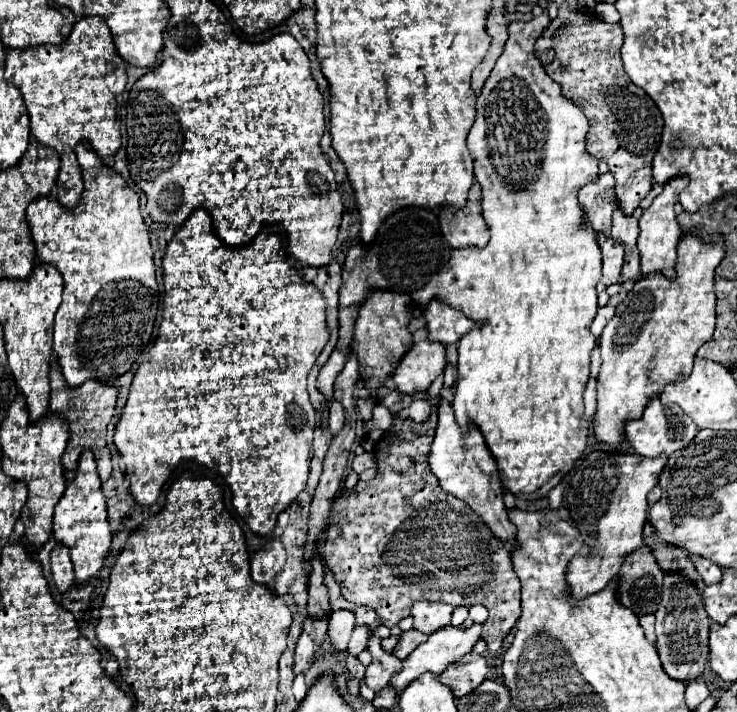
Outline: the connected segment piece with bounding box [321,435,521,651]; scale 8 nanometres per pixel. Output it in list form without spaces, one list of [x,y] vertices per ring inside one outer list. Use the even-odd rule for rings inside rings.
[[[411,435],[411,449],[401,449],[399,453],[397,453],[397,449],[387,449],[387,445],[383,443],[383,445],[379,445],[379,449],[377,449],[377,477],[373,479],[373,481],[367,481],[367,483],[363,483],[363,481],[359,481],[351,491],[345,491],[343,495],[339,495],[339,499],[335,499],[335,507],[331,509],[333,513],[331,513],[331,527],[327,529],[327,533],[325,533],[325,543],[323,543],[323,547],[321,547],[321,557],[325,559],[325,563],[331,567],[331,571],[333,571],[333,575],[335,575],[335,581],[339,583],[339,587],[341,587],[341,595],[343,595],[343,599],[345,601],[349,601],[349,603],[355,603],[355,605],[363,605],[363,607],[371,607],[371,609],[375,609],[377,611],[377,615],[383,619],[383,623],[387,625],[387,627],[395,627],[403,617],[409,617],[409,613],[411,613],[411,605],[415,603],[415,601],[421,601],[421,599],[425,599],[425,601],[441,601],[441,603],[449,603],[449,605],[455,605],[457,607],[457,603],[479,603],[479,605],[485,605],[487,609],[489,609],[489,619],[485,621],[485,625],[483,625],[483,635],[481,635],[481,639],[487,643],[487,649],[489,651],[497,651],[499,647],[501,647],[501,643],[503,643],[503,639],[505,639],[505,635],[511,631],[511,627],[517,623],[517,619],[519,619],[519,615],[521,615],[521,585],[519,585],[519,577],[515,575],[515,571],[513,571],[513,565],[511,565],[511,553],[509,553],[509,549],[505,547],[505,543],[501,543],[499,539],[495,539],[493,535],[491,535],[491,531],[487,529],[487,525],[485,523],[481,523],[481,519],[475,515],[475,511],[471,511],[463,501],[459,501],[459,499],[455,499],[453,495],[447,495],[445,491],[441,491],[441,487],[439,487],[439,481],[435,479],[435,475],[431,473],[431,469],[427,467],[427,457],[429,457],[429,447],[425,447],[425,443],[421,445],[419,441],[417,443],[413,443],[413,435]],[[463,579],[485,579],[485,581],[479,581],[477,585],[467,585],[467,587],[463,587]]]

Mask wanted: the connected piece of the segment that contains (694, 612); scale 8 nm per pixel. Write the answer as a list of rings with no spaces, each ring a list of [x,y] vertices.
[[[665,573],[663,581],[663,599],[659,605],[659,611],[655,615],[655,631],[657,631],[657,653],[661,657],[663,669],[671,679],[677,681],[693,681],[703,675],[707,667],[709,657],[709,625],[711,619],[705,613],[703,597],[695,589],[693,583],[689,583],[679,573]]]

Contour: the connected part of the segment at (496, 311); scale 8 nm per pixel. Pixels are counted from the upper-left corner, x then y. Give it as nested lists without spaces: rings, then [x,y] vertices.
[[[543,13],[527,23],[511,23],[509,25],[509,39],[505,43],[505,53],[499,57],[495,69],[491,71],[489,79],[485,81],[479,97],[477,97],[477,119],[471,127],[471,133],[467,137],[467,147],[475,157],[475,179],[483,189],[483,217],[489,225],[491,239],[487,247],[475,251],[475,249],[455,249],[451,251],[451,259],[447,265],[429,281],[427,289],[419,289],[415,293],[415,301],[423,307],[423,297],[435,297],[441,303],[447,303],[455,307],[457,311],[465,313],[473,321],[483,321],[479,329],[473,329],[471,333],[463,335],[459,341],[459,379],[455,387],[455,417],[461,427],[461,431],[467,429],[469,423],[473,423],[485,437],[485,443],[495,457],[499,465],[499,477],[503,489],[507,489],[513,495],[529,495],[541,489],[551,477],[555,475],[565,475],[571,471],[573,463],[581,459],[585,447],[587,447],[587,435],[589,435],[589,421],[583,417],[583,391],[585,383],[589,379],[589,359],[591,359],[591,349],[597,345],[597,339],[591,335],[589,327],[597,315],[597,283],[601,279],[601,249],[597,245],[595,233],[589,227],[583,227],[583,209],[579,207],[577,201],[577,191],[593,181],[597,177],[597,159],[585,151],[585,133],[587,133],[587,119],[579,107],[575,107],[571,101],[563,99],[559,83],[555,83],[543,69],[541,61],[535,55],[535,41],[543,33],[543,29],[549,25],[549,15]]]

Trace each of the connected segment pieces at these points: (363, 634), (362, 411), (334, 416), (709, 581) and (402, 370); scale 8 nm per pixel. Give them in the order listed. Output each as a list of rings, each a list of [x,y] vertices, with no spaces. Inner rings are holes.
[[[355,627],[351,641],[349,641],[349,655],[359,655],[363,649],[367,649],[367,641],[371,637],[371,631],[367,631],[367,627]]]
[[[357,399],[357,409],[359,409],[359,415],[363,421],[369,421],[371,419],[371,411],[375,407],[375,401],[373,399]]]
[[[331,401],[329,405],[329,429],[331,433],[339,433],[341,427],[345,423],[345,413],[343,413],[343,405],[339,401]]]
[[[699,559],[695,563],[695,567],[697,567],[697,573],[701,575],[701,579],[705,581],[705,585],[713,585],[713,583],[721,581],[721,569],[715,563],[711,563],[709,559]]]
[[[419,329],[413,333],[413,347],[393,373],[395,387],[407,395],[427,391],[443,373],[445,365],[445,345],[431,343],[427,339],[427,329]]]

